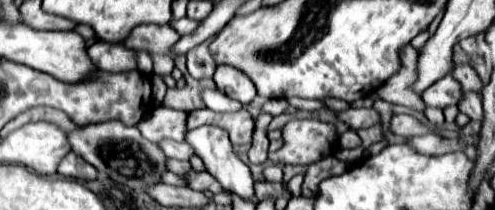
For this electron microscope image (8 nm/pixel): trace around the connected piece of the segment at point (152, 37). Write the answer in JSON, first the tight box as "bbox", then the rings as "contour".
{"bbox":[123,24,181,105],"contour":[[[143,24],[131,32],[131,36],[123,42],[127,48],[143,50],[153,56],[153,74],[151,78],[152,97],[160,105],[167,91],[163,77],[175,68],[175,60],[171,58],[171,48],[177,44],[181,34],[171,26],[155,26]]]}

